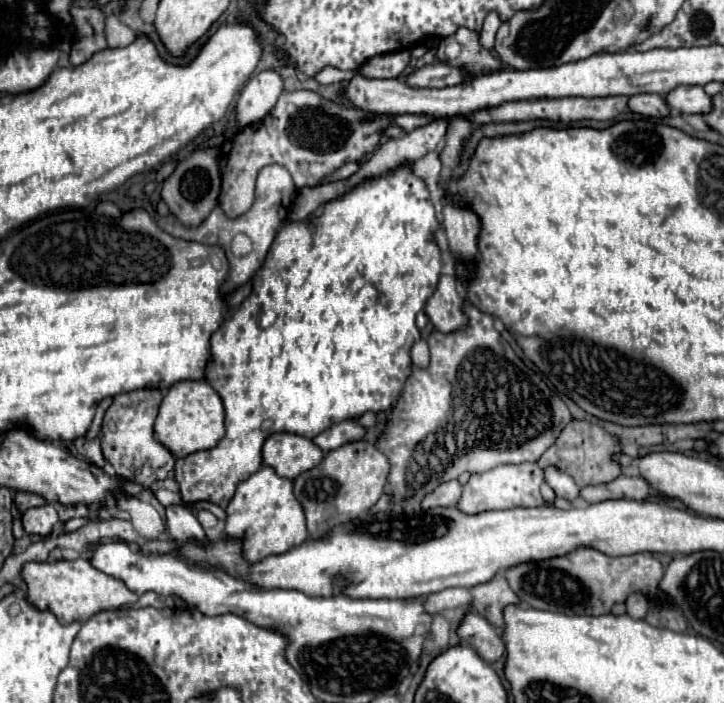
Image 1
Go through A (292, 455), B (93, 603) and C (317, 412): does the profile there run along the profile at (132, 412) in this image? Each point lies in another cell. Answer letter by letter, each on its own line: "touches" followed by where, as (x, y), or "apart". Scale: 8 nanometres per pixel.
A: apart
B: apart
C: touches (173, 466)

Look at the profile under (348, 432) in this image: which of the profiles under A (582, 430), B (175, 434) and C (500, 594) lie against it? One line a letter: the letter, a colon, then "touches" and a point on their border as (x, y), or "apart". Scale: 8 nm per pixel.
A: apart
B: apart
C: apart

